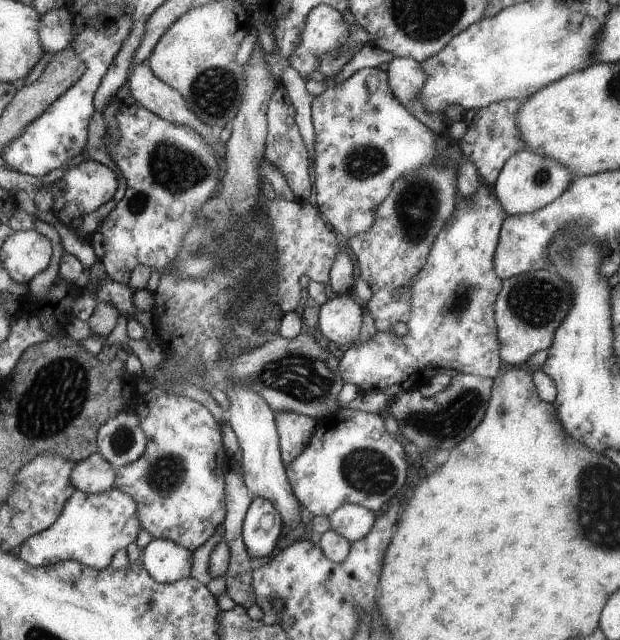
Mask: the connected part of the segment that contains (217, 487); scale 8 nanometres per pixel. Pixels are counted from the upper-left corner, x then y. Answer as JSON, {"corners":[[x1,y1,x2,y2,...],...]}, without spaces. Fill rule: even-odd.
{"corners":[[164,389,146,392,144,401,134,411,140,417,148,443,140,459,116,470,115,487,136,500,141,527,153,538,173,540,191,552,198,550,215,534,216,528,222,526,228,513,224,472,232,457,225,450,221,423,201,403]]}

